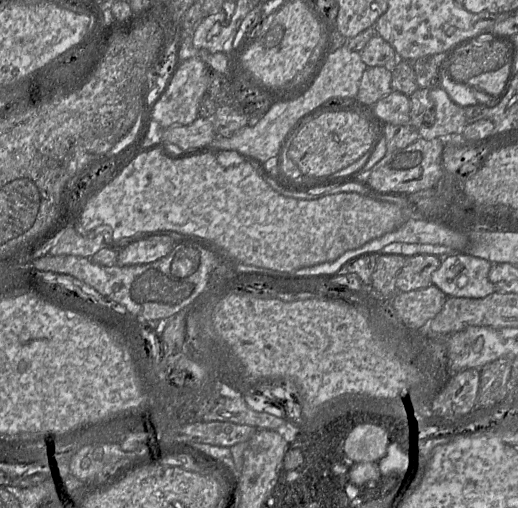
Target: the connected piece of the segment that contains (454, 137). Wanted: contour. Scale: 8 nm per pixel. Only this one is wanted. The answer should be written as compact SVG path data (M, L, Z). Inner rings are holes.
M440 86L429 89L434 102L434 122L430 117L424 119L424 126L418 129L421 138L432 140L443 138L449 141L462 142L462 133L467 125L464 107L459 106Z

